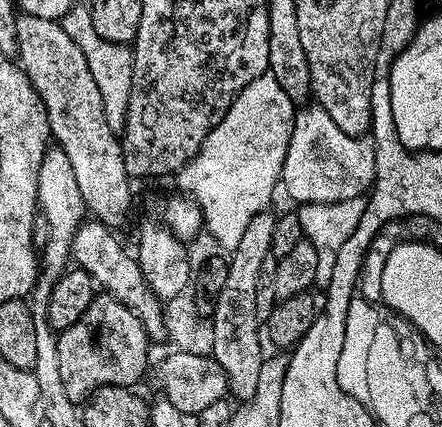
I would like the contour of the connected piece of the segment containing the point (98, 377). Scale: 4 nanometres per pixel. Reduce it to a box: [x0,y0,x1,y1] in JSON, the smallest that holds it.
[57,292,150,404]

